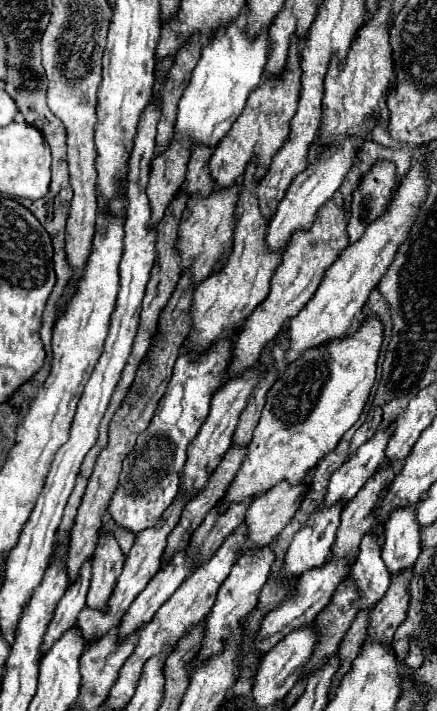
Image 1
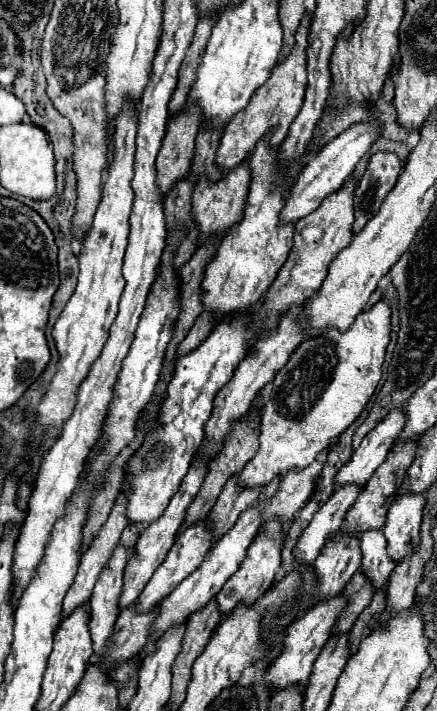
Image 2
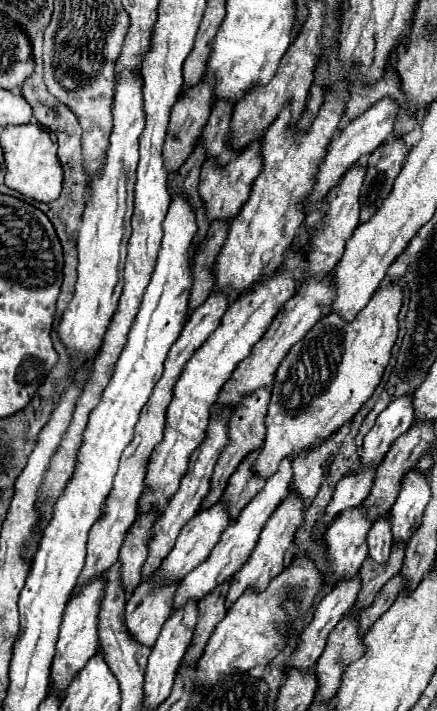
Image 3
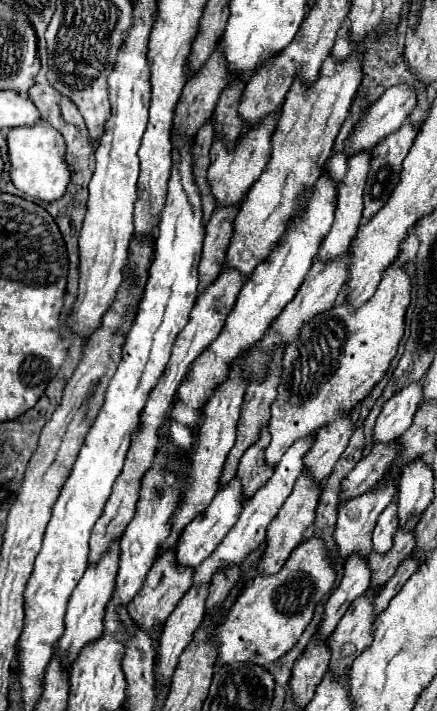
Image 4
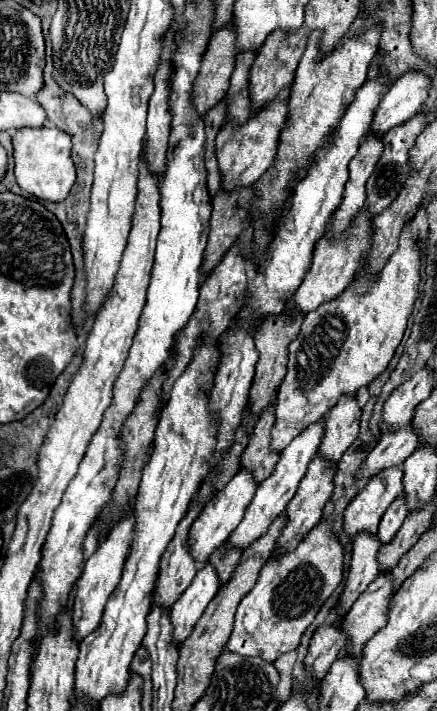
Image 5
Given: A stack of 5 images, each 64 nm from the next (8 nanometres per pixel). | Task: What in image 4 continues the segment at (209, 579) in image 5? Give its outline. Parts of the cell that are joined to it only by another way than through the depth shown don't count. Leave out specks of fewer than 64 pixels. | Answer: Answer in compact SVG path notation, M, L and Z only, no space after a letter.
M198 584L192 586L184 598L176 604L174 612L168 616L166 624L164 624L164 632L160 638L160 646L158 646L158 666L154 668L156 676L162 676L162 680L168 684L176 662L182 654L182 650L186 648L186 644L192 640L194 630L200 626L202 618L204 618L204 606L206 606L206 598L208 598L208 590L210 584Z

